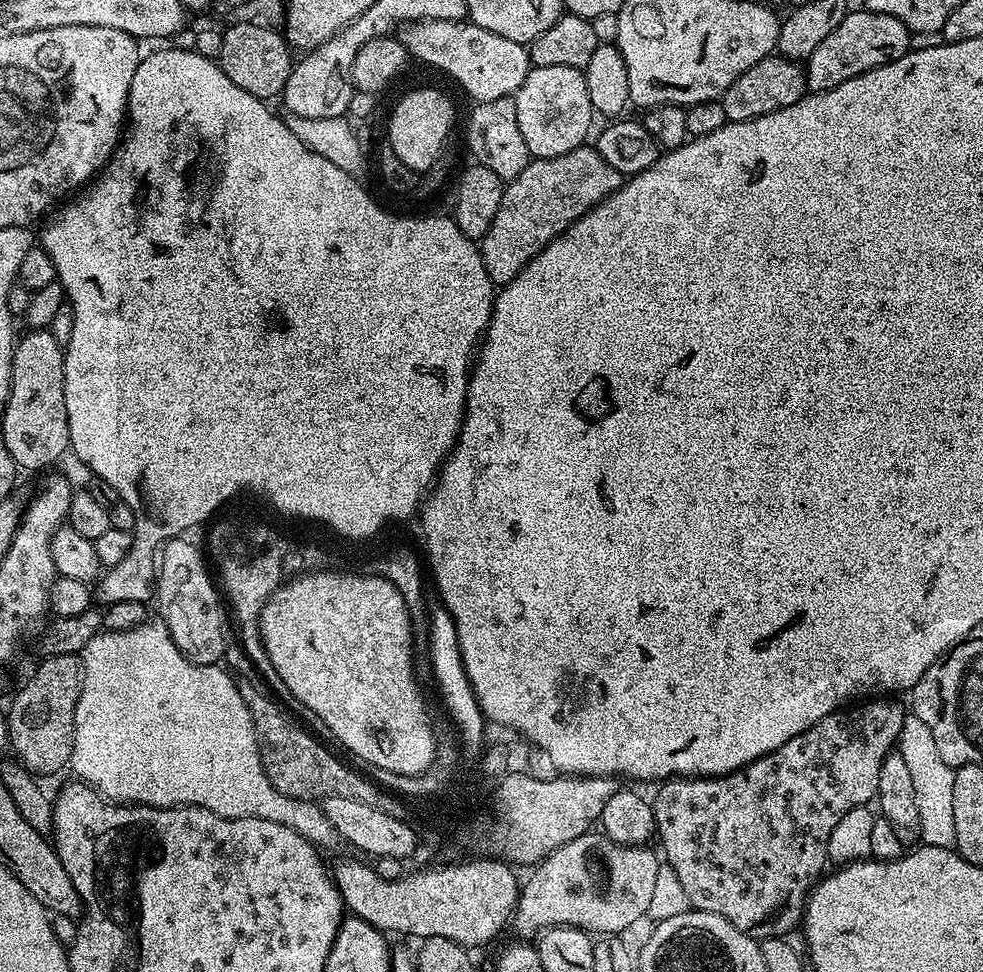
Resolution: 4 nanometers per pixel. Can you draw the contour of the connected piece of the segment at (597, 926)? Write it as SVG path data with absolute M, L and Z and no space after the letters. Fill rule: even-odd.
M585 834L577 840L558 846L558 850L554 850L529 871L532 873L529 874L528 881L520 884L520 897L516 899L514 928L516 924L516 932L520 935L517 937L532 938L528 936L535 937L541 930L559 927L580 928L589 934L624 934L631 924L638 923L641 917L647 915L654 881L662 863L661 857L657 853L656 857L648 846L616 844L607 838L600 843L591 836ZM592 864L600 864L600 872L604 875L604 892L599 888Z

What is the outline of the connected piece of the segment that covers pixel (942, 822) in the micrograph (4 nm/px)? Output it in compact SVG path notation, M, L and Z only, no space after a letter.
M911 714L905 715L898 741L898 751L907 769L911 773L911 781L917 791L918 810L921 812L921 830L924 844L939 848L955 849L954 838L954 778L956 769L942 762L942 754L934 743L934 734L922 722L922 718Z

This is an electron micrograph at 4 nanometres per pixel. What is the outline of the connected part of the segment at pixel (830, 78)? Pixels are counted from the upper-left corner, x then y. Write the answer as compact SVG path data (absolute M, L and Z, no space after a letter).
M867 10L849 11L803 65L804 87L808 92L834 90L834 86L842 86L842 82L858 74L866 74L878 66L886 66L907 54L911 37L912 33L907 26L890 14Z

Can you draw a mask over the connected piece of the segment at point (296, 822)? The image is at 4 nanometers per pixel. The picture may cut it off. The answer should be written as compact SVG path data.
M159 618L145 619L144 623L121 632L101 631L93 637L82 651L82 675L80 677L80 697L74 714L74 746L72 747L72 759L70 769L77 781L83 782L90 788L95 788L105 800L118 804L145 804L151 808L174 808L187 806L189 808L205 808L214 814L218 814L227 820L234 818L262 818L266 822L278 822L278 826L290 826L298 834L315 844L317 849L336 848L342 844L338 830L326 818L323 807L310 800L298 798L286 798L286 794L278 794L266 778L266 770L262 766L260 757L260 743L254 730L254 722L250 718L250 710L246 702L242 702L242 694L238 690L236 680L228 677L223 672L220 664L195 664L187 660L178 650L178 646L170 638L168 627Z

